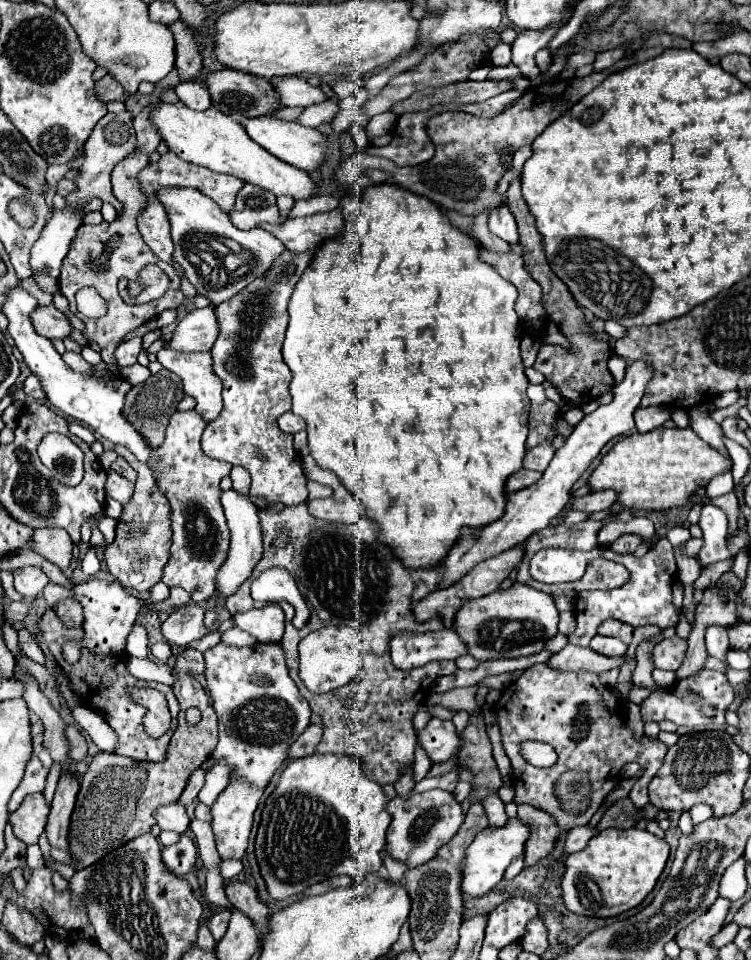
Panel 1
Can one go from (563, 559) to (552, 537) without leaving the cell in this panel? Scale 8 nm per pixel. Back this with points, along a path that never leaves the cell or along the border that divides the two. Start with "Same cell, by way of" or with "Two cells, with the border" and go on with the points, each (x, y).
Two cells, with the border (530, 564), (532, 558), (534, 557), (534, 554), (543, 549), (561, 548), (581, 551)

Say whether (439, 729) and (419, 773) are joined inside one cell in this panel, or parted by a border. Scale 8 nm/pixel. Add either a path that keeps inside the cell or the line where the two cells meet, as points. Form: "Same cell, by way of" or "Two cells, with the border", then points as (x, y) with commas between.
Two cells, with the border (418, 744), (424, 749), (424, 752), (426, 752), (432, 764)

